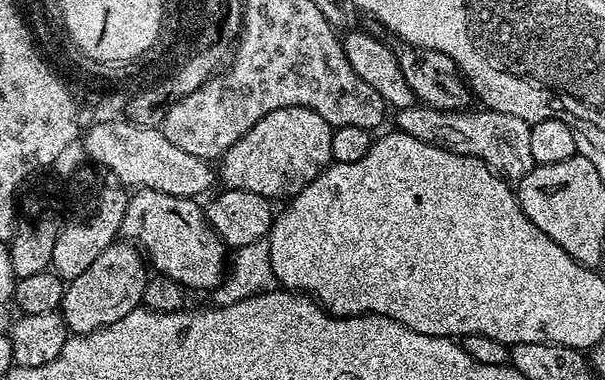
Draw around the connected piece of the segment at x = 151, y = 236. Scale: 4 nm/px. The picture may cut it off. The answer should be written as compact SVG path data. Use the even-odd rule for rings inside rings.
M141 188L133 191L124 208L120 232L142 249L153 273L173 279L185 290L213 290L225 280L226 245L208 223L205 209L190 196L162 194L158 190Z

